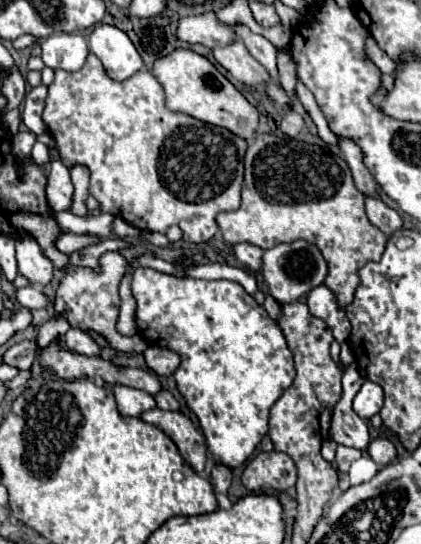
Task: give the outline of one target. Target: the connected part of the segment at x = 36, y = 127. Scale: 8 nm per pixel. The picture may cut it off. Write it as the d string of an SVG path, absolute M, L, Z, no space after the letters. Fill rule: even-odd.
M36 86L30 90L30 94L24 100L24 110L22 110L22 120L28 126L30 132L34 134L44 134L46 132L46 124L42 120L42 112L44 112L44 102L46 102L46 94L48 88L46 86Z

